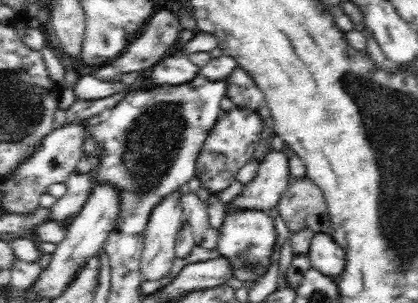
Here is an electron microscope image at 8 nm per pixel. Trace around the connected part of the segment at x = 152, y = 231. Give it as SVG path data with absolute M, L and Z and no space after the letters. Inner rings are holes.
M174 190L150 210L141 252L141 271L146 281L160 280L171 271L176 234L185 220L180 200L179 190Z

